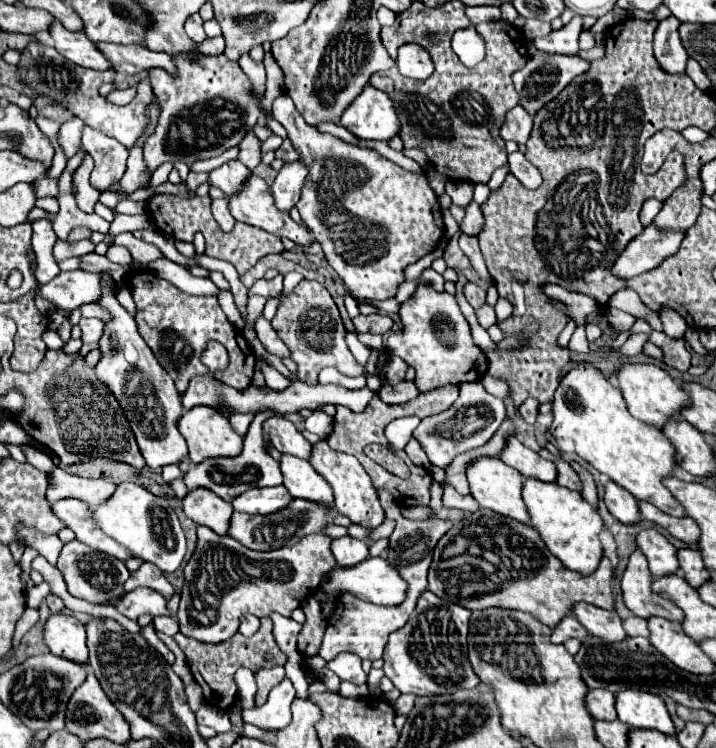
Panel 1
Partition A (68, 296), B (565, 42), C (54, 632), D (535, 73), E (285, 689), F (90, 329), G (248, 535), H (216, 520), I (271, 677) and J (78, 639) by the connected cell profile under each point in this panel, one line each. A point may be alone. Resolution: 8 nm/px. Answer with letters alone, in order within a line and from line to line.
A
B
C J
D
E
F
G
H
I

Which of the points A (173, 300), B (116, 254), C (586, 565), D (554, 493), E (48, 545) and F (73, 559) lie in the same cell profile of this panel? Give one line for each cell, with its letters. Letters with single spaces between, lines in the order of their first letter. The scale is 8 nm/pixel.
A
B
C D
E
F

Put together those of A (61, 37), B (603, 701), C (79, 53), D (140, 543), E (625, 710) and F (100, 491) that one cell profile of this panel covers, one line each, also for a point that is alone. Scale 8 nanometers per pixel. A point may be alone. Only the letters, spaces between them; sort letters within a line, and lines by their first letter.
A C
B
D
E
F

